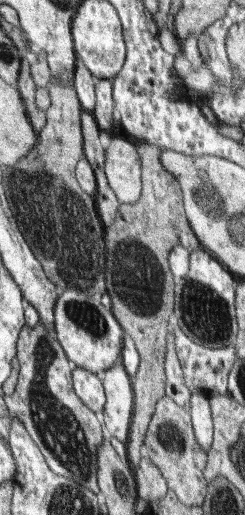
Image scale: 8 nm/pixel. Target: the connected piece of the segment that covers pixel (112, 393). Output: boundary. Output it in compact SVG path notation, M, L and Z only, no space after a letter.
M122 358L104 371L101 377L106 385L107 407L104 412L106 432L127 445L133 416L134 391Z

